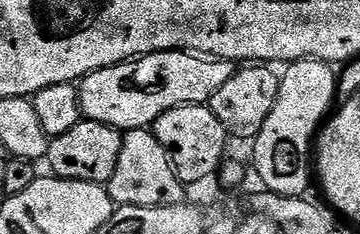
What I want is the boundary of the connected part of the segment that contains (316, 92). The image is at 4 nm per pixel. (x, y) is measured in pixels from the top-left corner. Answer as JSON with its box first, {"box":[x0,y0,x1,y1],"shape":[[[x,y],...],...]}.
{"box":[252,60,339,196],"shape":[[[295,60],[287,68],[290,69],[286,73],[284,71],[281,73],[278,82],[276,106],[272,114],[268,114],[268,122],[264,122],[260,134],[252,141],[254,168],[269,191],[281,196],[300,196],[307,191],[305,188],[310,184],[310,176],[312,180],[312,153],[316,148],[316,137],[324,121],[331,115],[330,107],[333,106],[334,96],[336,97],[339,91],[339,77],[335,69],[325,64],[323,60]]]}

